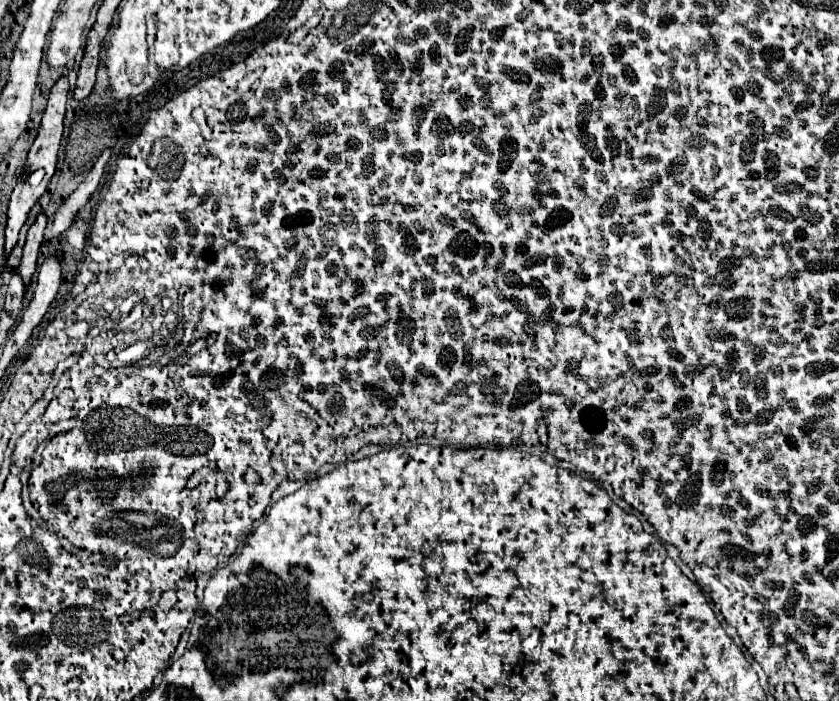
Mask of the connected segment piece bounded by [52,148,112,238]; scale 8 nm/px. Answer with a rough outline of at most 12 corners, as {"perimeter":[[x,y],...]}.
{"perimeter":[[112,149],[102,152],[86,180],[58,208],[52,234],[58,238],[70,228],[76,212],[96,190]]}

